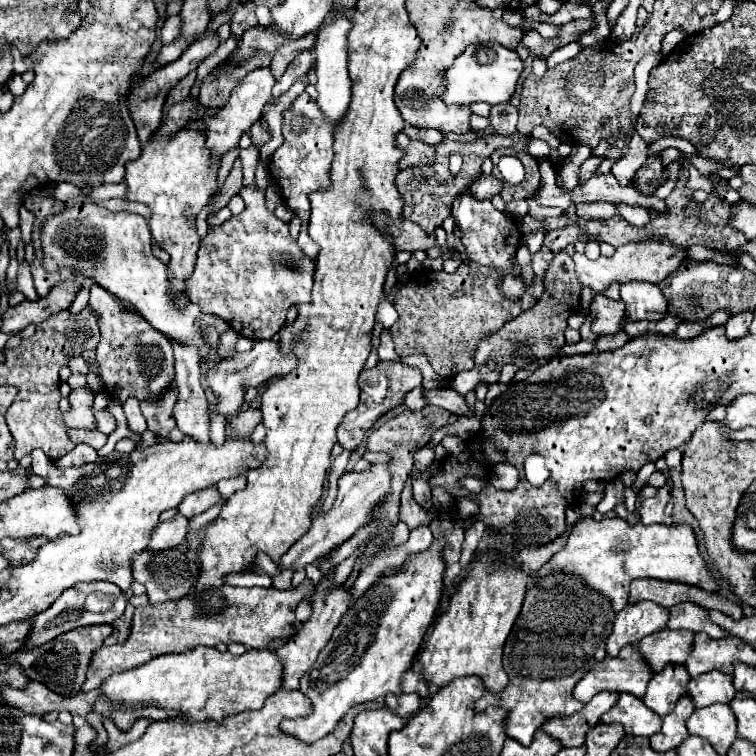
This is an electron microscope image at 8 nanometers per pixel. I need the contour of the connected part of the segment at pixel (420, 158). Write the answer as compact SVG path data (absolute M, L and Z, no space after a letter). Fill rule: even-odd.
M404 133L396 135L396 145L404 151L402 159L400 159L400 167L416 167L416 165L430 165L434 161L434 149L430 145L426 145L424 141L418 139L410 139Z

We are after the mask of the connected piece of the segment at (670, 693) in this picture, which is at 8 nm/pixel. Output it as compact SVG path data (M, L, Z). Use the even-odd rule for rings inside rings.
M670 663L668 667L664 667L664 671L658 671L652 675L642 701L656 715L664 717L674 709L678 697L686 693L688 681L690 681L688 671L684 667L676 667L674 663Z

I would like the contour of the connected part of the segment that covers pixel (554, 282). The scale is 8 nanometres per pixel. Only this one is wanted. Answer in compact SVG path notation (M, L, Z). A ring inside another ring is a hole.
M558 251L552 257L548 271L544 273L544 293L540 301L532 309L508 321L500 331L480 341L476 351L476 367L488 367L488 363L496 363L498 367L514 365L518 369L524 369L534 361L542 361L542 359L550 359L552 355L558 355L560 349L566 345L564 331L568 327L568 317L578 313L580 309L580 291L582 285L574 275L572 257L566 251Z

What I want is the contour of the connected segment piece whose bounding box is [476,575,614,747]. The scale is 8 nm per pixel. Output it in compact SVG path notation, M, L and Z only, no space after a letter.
M548 575L546 579L540 579L538 585L528 589L522 611L504 645L504 669L510 681L500 695L484 693L482 699L476 701L476 711L484 711L488 705L506 709L506 735L528 747L534 731L540 729L544 721L560 715L568 716L583 708L584 705L573 698L572 689L600 659L606 657L606 637L612 631L612 621L614 611L610 607L610 601L604 595L598 595L596 591L584 587L578 579L568 575Z

